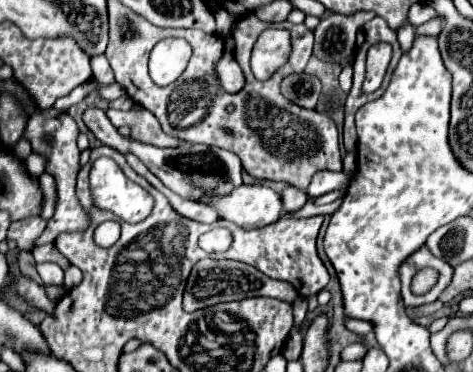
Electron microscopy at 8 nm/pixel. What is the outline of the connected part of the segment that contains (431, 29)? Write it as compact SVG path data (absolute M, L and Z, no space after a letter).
M433 17L429 19L427 23L423 23L419 29L417 29L417 35L439 35L441 33L441 25L443 25L443 19L441 17Z

